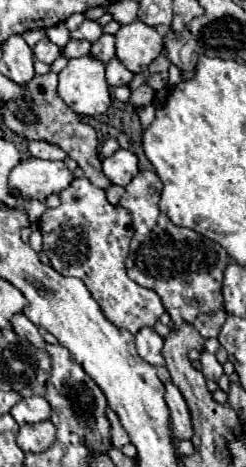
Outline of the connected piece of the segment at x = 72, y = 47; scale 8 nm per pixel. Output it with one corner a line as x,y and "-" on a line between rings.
71,38
61,52
71,60
71,58
81,58
81,56
89,54
89,48
91,48
91,44
87,40
73,40

